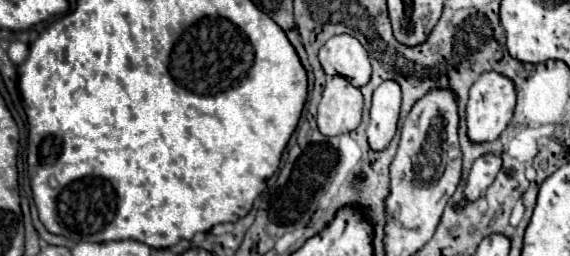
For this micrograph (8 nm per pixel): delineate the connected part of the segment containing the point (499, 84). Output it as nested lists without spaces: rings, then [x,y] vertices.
[[[484,72],[470,88],[470,100],[466,106],[466,124],[468,136],[472,142],[490,142],[500,136],[500,132],[508,126],[516,106],[516,88],[512,80],[508,80],[500,72]]]

